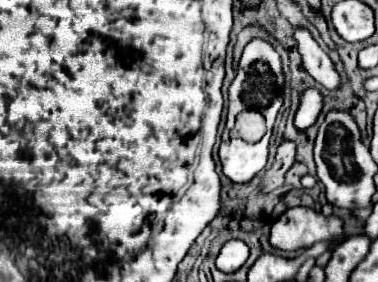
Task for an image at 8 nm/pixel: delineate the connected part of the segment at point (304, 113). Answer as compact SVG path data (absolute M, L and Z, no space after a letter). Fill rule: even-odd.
M308 89L302 93L302 99L300 99L300 107L298 107L298 113L296 113L296 127L298 129L306 129L310 127L318 115L320 115L320 109L322 109L322 95L318 89Z

